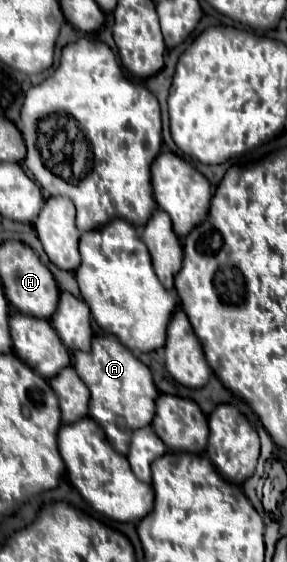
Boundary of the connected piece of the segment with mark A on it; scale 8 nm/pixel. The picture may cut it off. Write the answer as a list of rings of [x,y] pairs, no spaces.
[[[95,335],[91,339],[89,351],[75,351],[73,367],[89,387],[89,417],[103,427],[109,437],[109,443],[121,455],[127,455],[129,445],[129,431],[133,427],[145,427],[153,419],[155,399],[159,395],[151,371],[145,363],[141,363],[125,345],[117,341],[115,335]]]

